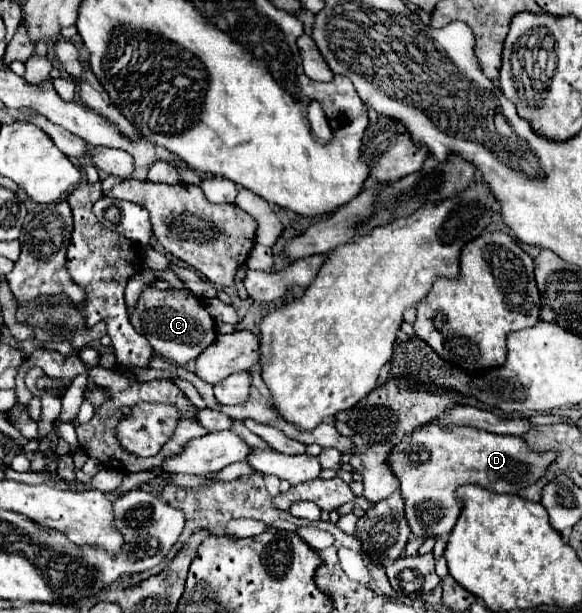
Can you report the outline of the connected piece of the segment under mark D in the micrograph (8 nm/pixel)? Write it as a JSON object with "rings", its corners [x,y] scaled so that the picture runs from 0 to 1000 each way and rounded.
{"rings":[[[737,692],[720,698],[710,708],[699,708],[692,715],[692,721],[686,724],[686,731],[675,731],[672,744],[668,744],[668,757],[679,770],[679,777],[689,783],[689,806],[696,809],[696,842],[703,848],[706,858],[706,871],[710,874],[768,874],[792,832],[796,822],[792,816],[782,809],[782,799],[796,790],[830,790],[840,799],[851,803],[868,803],[868,806],[888,806],[892,799],[919,790],[943,763],[947,754],[954,754],[957,737],[943,734],[943,737],[916,737],[905,721],[899,715],[888,711],[857,711],[857,708],[840,708],[833,701],[816,701],[809,695],[751,695],[751,692]]]}

